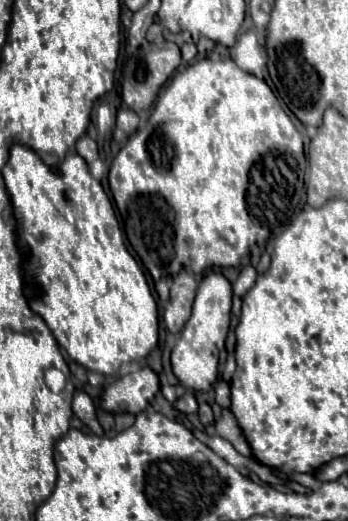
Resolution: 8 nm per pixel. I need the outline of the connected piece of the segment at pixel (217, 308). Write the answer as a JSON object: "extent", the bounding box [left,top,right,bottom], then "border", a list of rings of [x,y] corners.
{"extent":[171,273,231,391],"border":[[[209,273],[195,295],[193,313],[181,331],[173,351],[171,351],[171,369],[181,385],[193,391],[209,391],[217,381],[219,371],[219,349],[225,345],[225,337],[231,321],[231,283],[221,273]]]}

